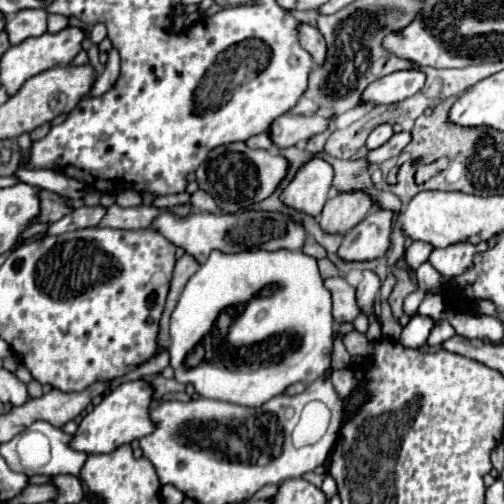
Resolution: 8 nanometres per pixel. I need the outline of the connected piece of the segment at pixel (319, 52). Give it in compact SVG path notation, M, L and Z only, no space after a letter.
M300 24L300 44L306 52L312 54L314 62L322 66L322 60L326 60L326 40L322 40L322 34L318 32L318 28Z

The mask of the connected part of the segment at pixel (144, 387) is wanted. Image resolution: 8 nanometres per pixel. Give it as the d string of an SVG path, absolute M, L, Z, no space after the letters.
M128 380L118 384L92 412L82 418L70 446L88 454L106 454L122 444L130 444L132 440L154 432L156 424L150 420L152 398L154 388L146 380Z

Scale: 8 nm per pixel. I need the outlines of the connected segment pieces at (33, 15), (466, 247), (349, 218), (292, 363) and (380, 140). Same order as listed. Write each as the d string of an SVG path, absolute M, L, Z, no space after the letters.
M22 10L16 12L6 22L6 32L10 38L10 44L20 44L22 40L30 36L40 36L46 32L46 10Z
M482 242L478 246L474 244L452 244L448 248L438 248L430 254L430 264L444 274L444 278L450 280L450 276L458 276L458 272L466 272L470 264L474 264L474 256L478 252L486 252L488 244Z
M364 190L338 192L334 198L326 202L318 222L326 232L346 234L368 214L372 206L374 198Z
M254 250L254 252L236 252L236 254L224 254L224 252L212 252L210 258L198 268L198 272L188 280L174 312L170 318L170 366L176 372L176 380L182 384L192 384L196 392L204 398L216 398L224 400L230 404L238 406L248 406L248 408L258 408L270 398L284 394L284 390L294 384L294 382L306 382L312 384L314 380L324 380L330 378L332 374L332 346L334 346L334 318L332 318L332 298L328 288L324 286L324 280L318 270L318 260L304 254L304 252L294 252L294 250Z
M380 124L380 126L376 126L376 128L372 130L372 134L368 136L368 140L366 140L368 150L374 150L374 148L382 146L384 142L388 142L392 134L394 134L394 132L392 132L392 126L390 126L390 124Z

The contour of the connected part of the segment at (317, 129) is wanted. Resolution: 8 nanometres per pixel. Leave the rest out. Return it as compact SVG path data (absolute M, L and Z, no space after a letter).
M286 112L272 122L270 136L274 146L278 148L296 146L302 140L310 140L312 136L322 134L328 128L328 122L330 122L330 116L320 112L314 112L310 116L298 116L298 114Z

